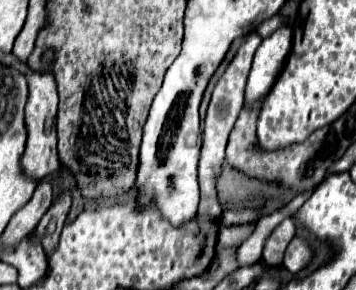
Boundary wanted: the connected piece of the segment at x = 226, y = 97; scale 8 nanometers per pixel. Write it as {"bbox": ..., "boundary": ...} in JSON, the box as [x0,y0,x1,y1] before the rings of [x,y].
{"bbox":[198,32,262,222],"boundary":[[[252,32],[248,34],[246,42],[240,46],[238,54],[234,56],[234,60],[230,62],[230,66],[226,68],[226,72],[220,76],[214,92],[212,92],[212,100],[206,112],[206,120],[204,120],[204,144],[202,144],[202,156],[200,156],[200,168],[198,168],[198,182],[200,182],[200,206],[198,206],[198,214],[202,216],[210,216],[212,220],[220,222],[222,218],[222,208],[218,204],[218,190],[216,190],[216,180],[222,172],[222,164],[224,164],[224,150],[226,150],[226,142],[228,142],[228,134],[242,110],[242,90],[250,72],[250,64],[254,58],[256,48],[260,46],[262,38]]]}

